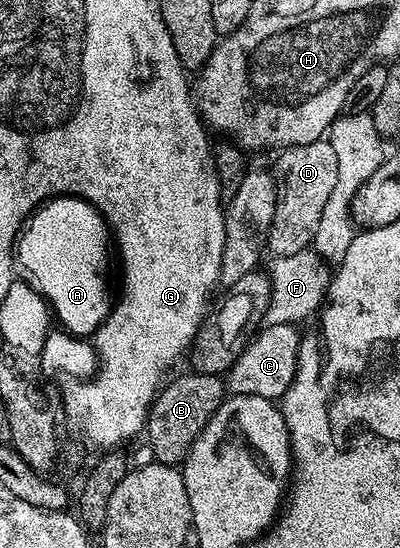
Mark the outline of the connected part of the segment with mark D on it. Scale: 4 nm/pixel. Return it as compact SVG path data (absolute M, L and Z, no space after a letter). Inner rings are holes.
M327 139L303 143L276 154L276 183L279 186L274 221L270 225L267 249L273 257L295 255L312 246L319 219L331 198L338 178L338 158Z

